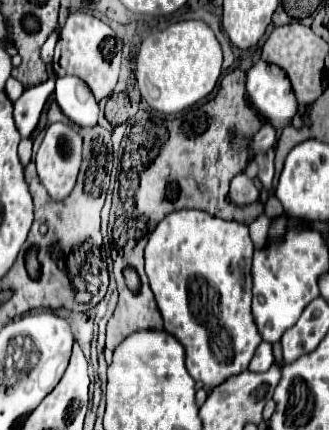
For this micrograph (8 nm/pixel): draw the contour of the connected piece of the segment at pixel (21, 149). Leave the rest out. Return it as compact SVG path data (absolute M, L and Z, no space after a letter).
M31 138L22 139L18 145L18 155L21 164L25 167L29 164L33 155L33 141Z

